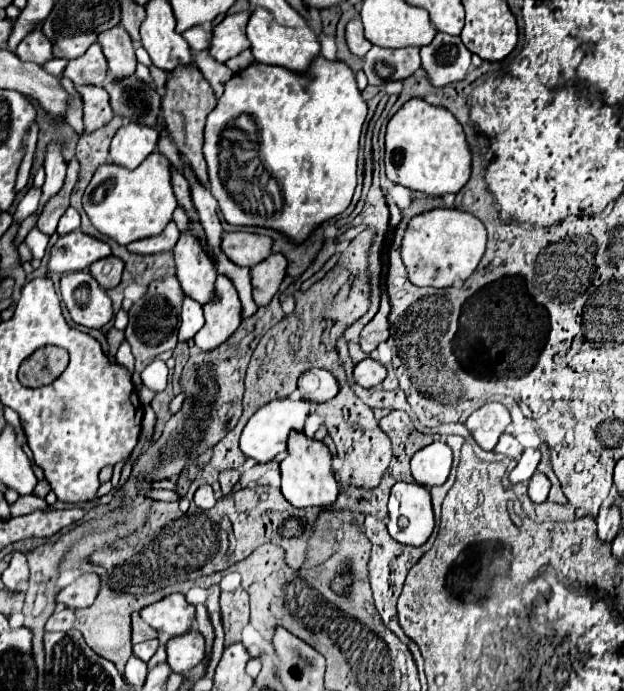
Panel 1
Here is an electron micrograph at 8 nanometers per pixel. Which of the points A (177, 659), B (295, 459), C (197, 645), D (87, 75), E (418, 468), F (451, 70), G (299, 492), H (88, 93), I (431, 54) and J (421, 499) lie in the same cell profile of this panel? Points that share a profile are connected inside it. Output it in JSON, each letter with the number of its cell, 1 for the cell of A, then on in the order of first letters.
{"A":1,"B":2,"C":1,"D":3,"E":4,"F":5,"G":2,"H":6,"I":5,"J":7}

